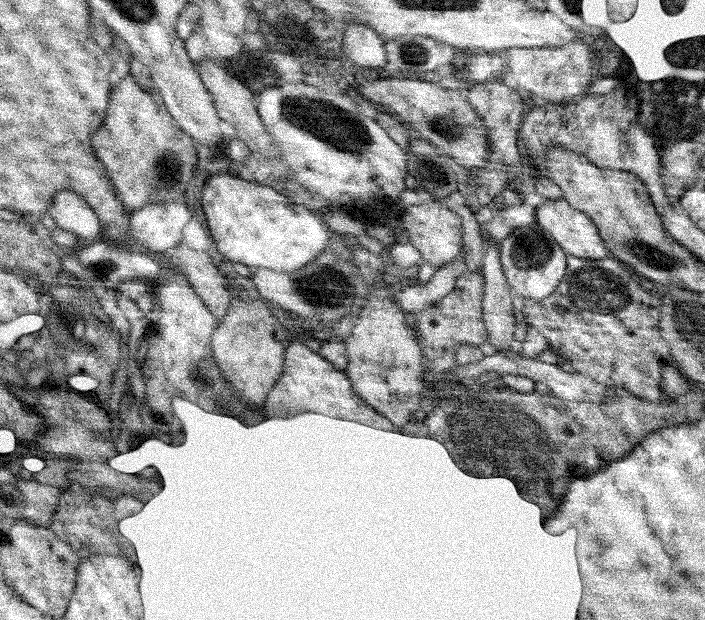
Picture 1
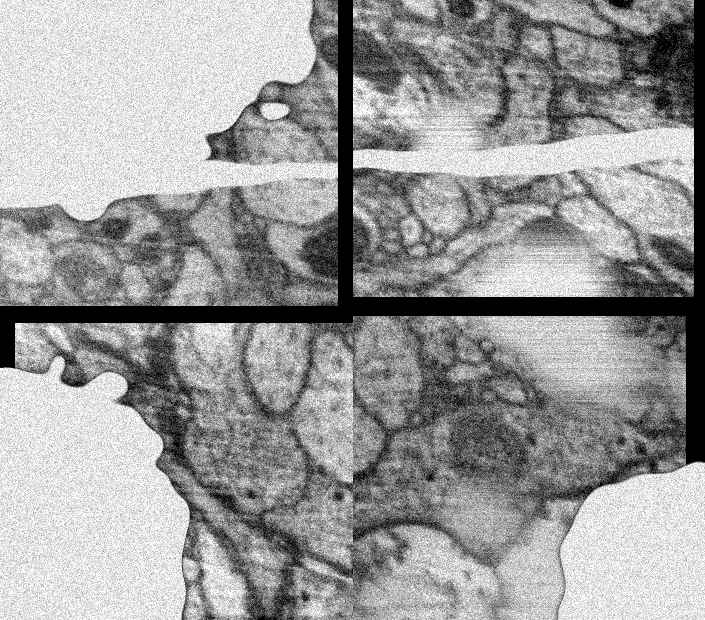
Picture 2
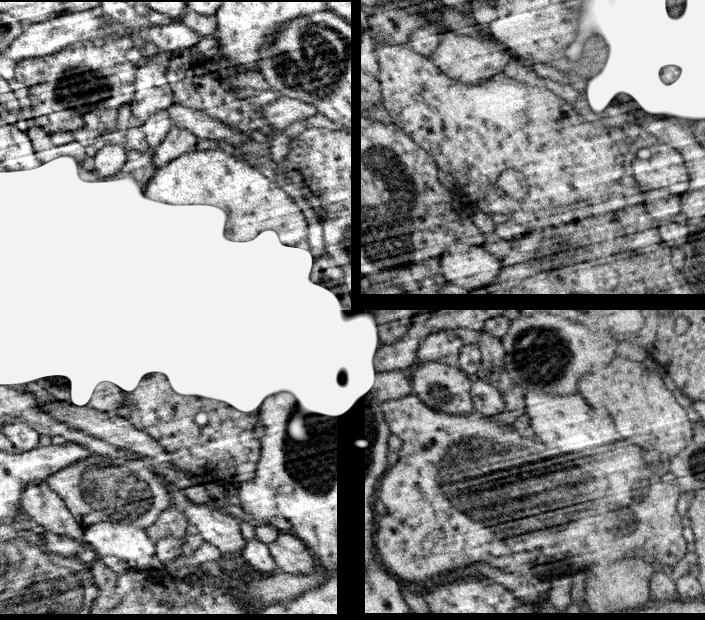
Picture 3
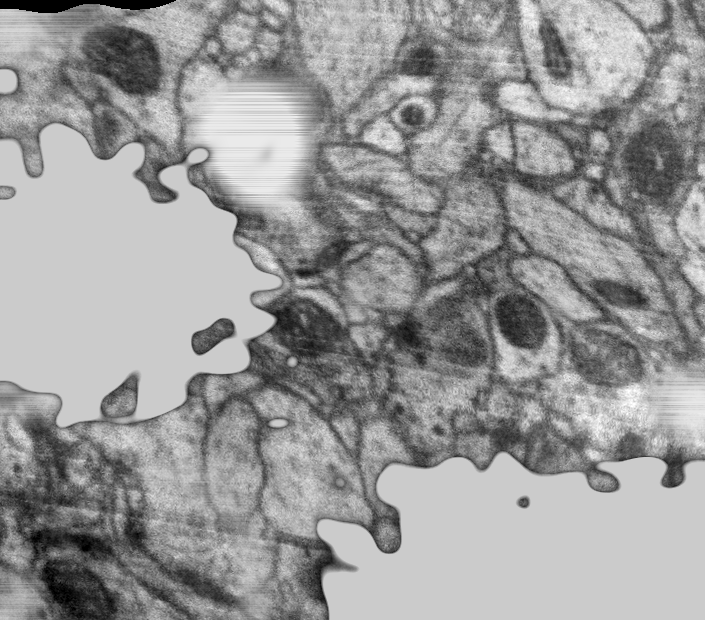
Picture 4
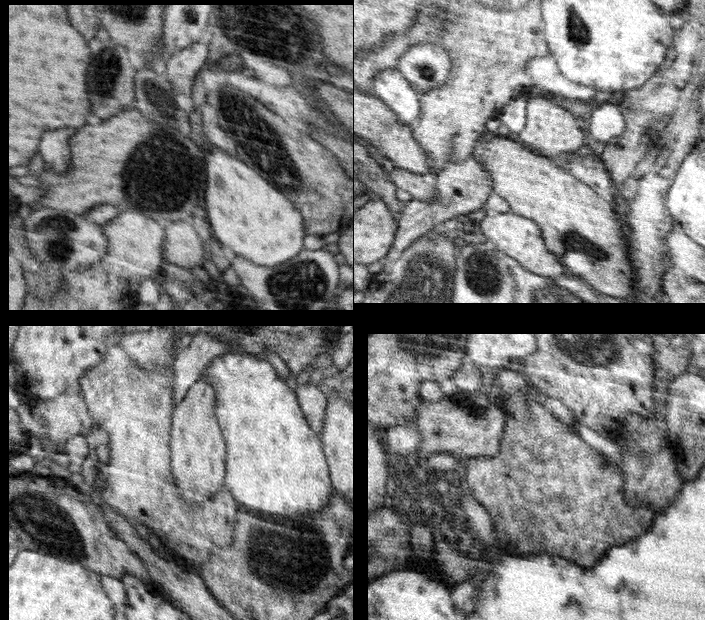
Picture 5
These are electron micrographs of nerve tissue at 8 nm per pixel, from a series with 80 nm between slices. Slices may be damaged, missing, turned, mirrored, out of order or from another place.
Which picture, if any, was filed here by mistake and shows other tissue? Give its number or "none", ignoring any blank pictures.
3

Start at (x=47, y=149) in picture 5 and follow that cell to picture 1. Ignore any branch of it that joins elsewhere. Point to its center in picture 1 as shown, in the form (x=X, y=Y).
(x=68, y=211)

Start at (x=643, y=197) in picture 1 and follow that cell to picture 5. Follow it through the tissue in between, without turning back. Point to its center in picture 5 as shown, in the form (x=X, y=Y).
(x=580, y=228)

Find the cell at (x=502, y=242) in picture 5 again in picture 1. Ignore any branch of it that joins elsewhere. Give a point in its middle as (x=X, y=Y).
(x=577, y=234)

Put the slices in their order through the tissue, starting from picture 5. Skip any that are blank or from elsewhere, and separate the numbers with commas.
5, 4, 2, 1

